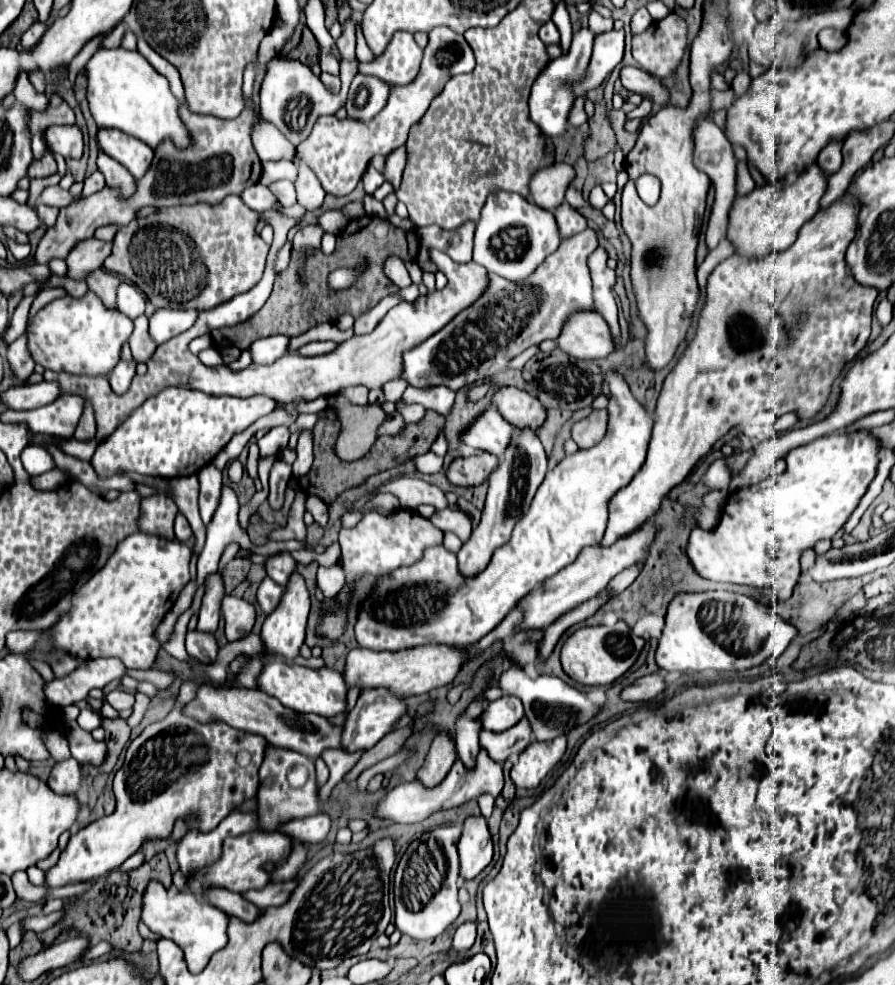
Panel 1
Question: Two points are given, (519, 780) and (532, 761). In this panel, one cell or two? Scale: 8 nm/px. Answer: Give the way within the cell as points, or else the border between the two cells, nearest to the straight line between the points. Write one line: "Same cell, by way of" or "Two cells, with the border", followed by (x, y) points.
Same cell, by way of (524, 770)

